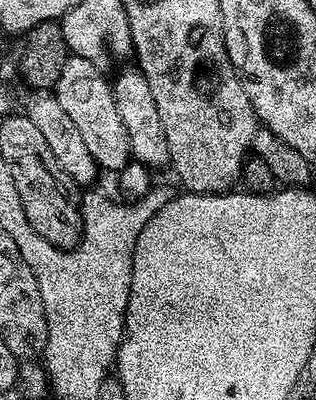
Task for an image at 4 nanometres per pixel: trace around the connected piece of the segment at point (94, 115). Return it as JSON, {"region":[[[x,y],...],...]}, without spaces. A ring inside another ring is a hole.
{"region":[[[70,54],[63,62],[63,70],[59,70],[55,95],[59,106],[63,106],[63,110],[71,117],[71,122],[75,122],[98,169],[105,171],[106,168],[107,171],[117,174],[131,163],[133,151],[127,126],[123,126],[119,106],[115,106],[112,83],[107,76],[105,80],[104,74],[97,67],[99,64],[96,60]]]}

